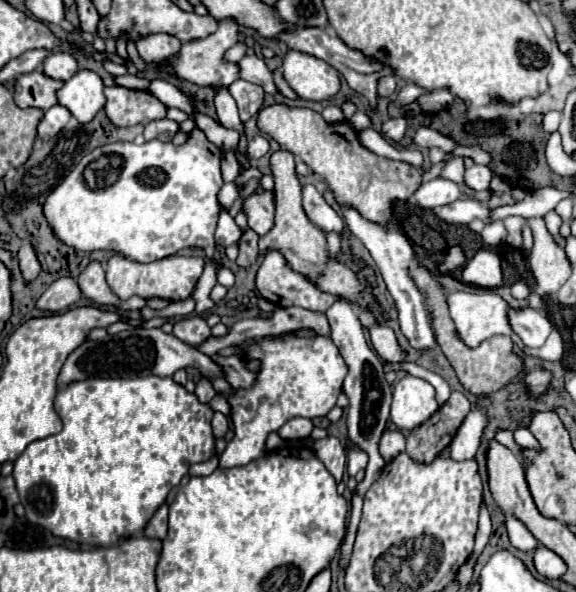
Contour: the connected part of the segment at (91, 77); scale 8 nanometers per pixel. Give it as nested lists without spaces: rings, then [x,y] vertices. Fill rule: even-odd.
[[[79,70],[71,80],[57,92],[59,104],[69,108],[71,114],[81,122],[93,120],[93,116],[105,106],[103,80],[93,70]]]

